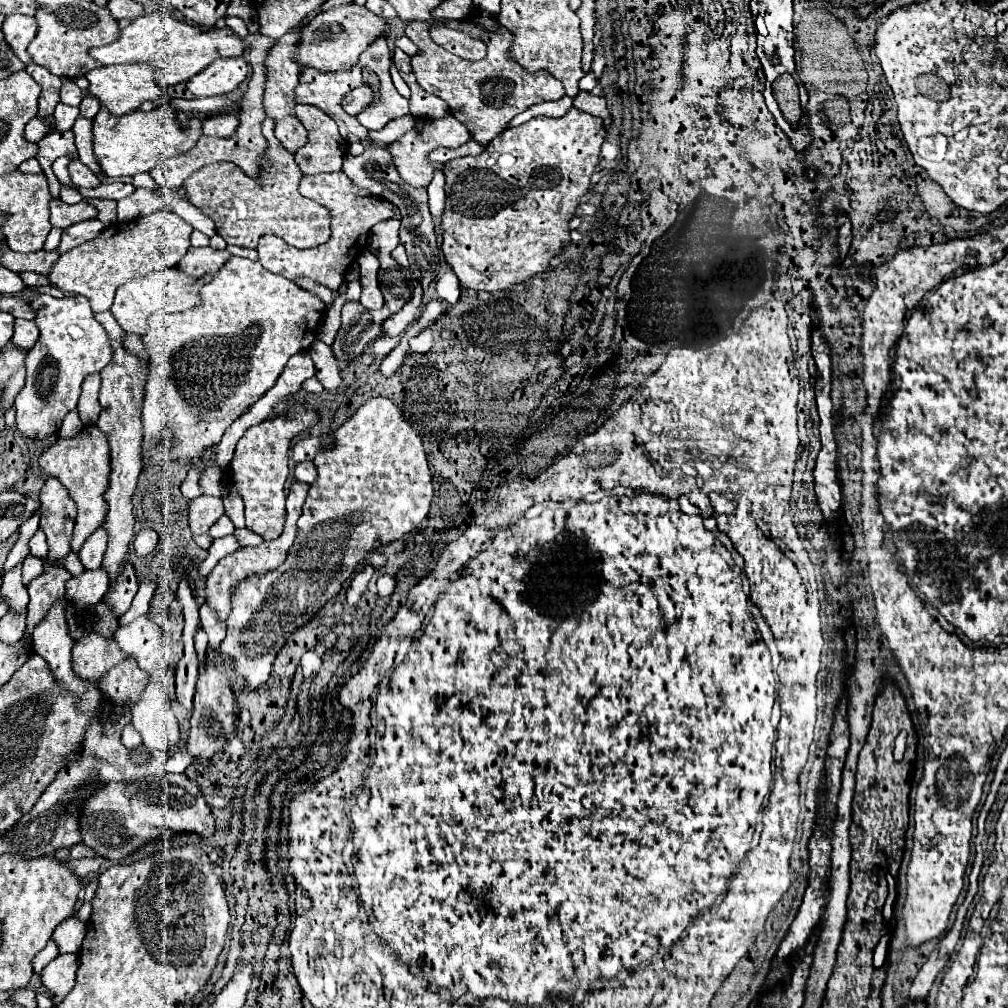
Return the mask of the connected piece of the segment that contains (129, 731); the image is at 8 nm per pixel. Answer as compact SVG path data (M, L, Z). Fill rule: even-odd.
M128 724L122 731L121 741L125 746L135 747L140 745L142 739L139 733L135 731L135 728L131 724Z

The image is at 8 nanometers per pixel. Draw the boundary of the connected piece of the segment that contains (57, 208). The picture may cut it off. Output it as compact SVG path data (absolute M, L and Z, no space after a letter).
M59 199L51 201L51 225L53 227L65 229L79 221L87 221L87 219L95 219L95 217L97 217L97 209L93 205L89 205L85 199L77 205L67 205Z

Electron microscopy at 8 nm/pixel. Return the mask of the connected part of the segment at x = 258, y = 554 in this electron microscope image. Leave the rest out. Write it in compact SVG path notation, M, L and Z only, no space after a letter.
M293 481L291 489L289 489L289 495L287 495L285 529L283 529L283 533L281 533L275 541L263 541L259 547L243 547L243 549L231 553L231 555L227 555L225 559L221 559L221 561L215 565L215 569L207 575L207 587L205 587L207 605L217 611L217 615L219 615L221 621L225 621L227 615L229 615L229 607L231 607L231 589L237 585L237 581L247 579L249 575L267 573L267 571L271 571L273 567L281 565L281 563L287 559L287 551L289 551L289 547L293 545L295 535L297 535L297 519L301 517L301 507L303 507L303 501L305 501L307 491L309 491L309 485L303 485L303 483Z

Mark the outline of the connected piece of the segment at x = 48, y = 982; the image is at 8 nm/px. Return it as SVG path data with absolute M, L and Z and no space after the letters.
M59 955L55 957L43 971L41 971L41 983L51 991L53 995L53 1007L57 1007L67 993L75 985L75 965L77 955Z

